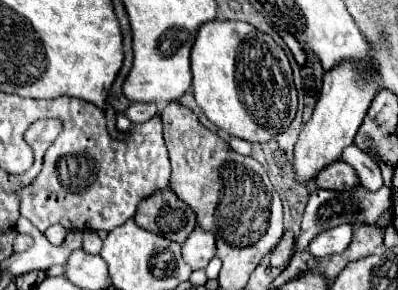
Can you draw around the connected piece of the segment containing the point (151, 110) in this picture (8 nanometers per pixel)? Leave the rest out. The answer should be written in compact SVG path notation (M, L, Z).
M130 104L126 110L124 110L124 116L134 122L134 124L140 124L140 122L146 122L150 120L152 116L158 114L158 106L156 104Z

